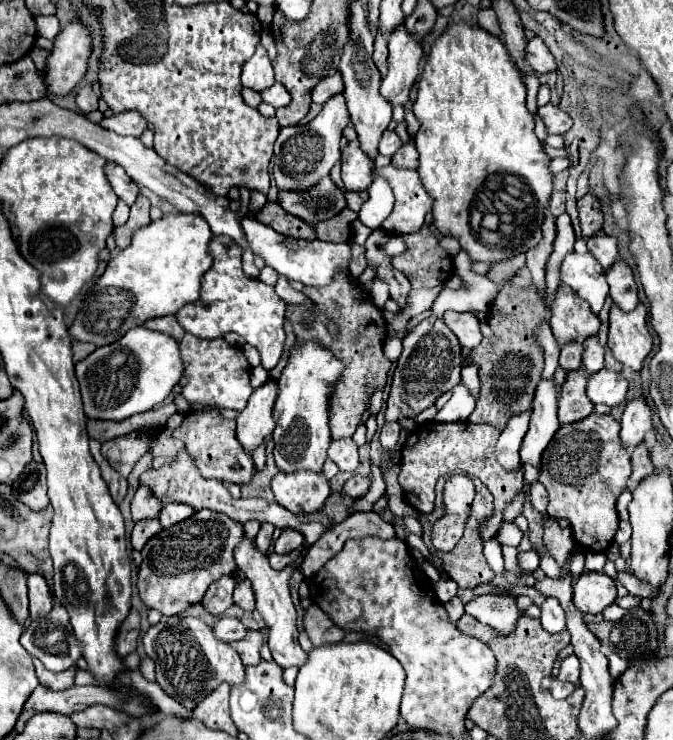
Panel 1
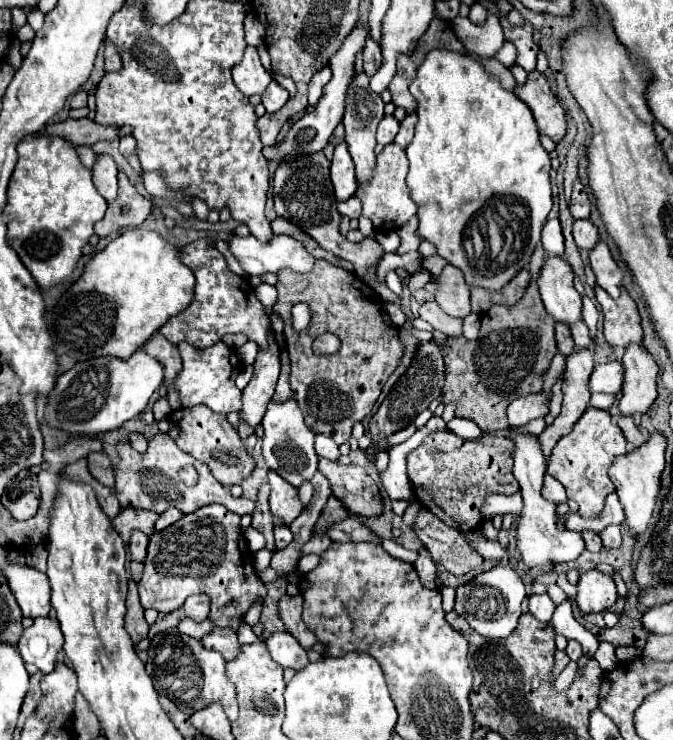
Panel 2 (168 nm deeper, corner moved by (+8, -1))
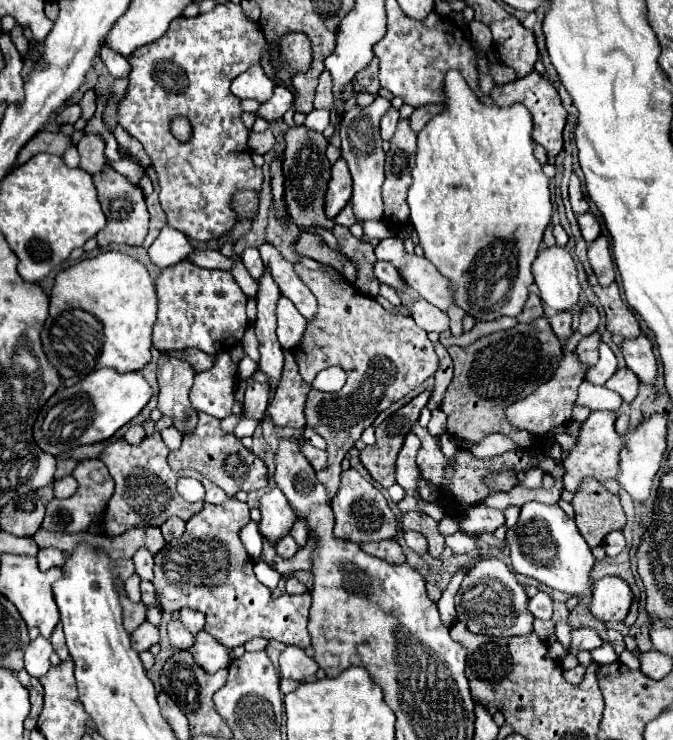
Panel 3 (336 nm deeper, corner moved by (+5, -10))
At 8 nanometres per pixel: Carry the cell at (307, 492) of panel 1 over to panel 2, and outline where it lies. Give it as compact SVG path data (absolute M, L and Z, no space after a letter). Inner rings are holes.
M268 471L268 483L270 483L270 511L272 515L280 517L286 525L290 525L304 509L298 489L290 487L278 473Z

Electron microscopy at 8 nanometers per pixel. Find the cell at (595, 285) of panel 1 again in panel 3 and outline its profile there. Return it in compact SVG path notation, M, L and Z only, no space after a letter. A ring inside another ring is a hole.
M607 344L599 346L599 354L601 354L599 362L587 370L585 382L591 382L595 386L605 386L605 382L617 372L617 358Z

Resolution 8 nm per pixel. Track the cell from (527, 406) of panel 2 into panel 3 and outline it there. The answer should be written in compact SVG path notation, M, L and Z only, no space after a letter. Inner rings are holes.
M575 350L563 354L561 360L559 360L559 366L557 366L557 372L553 372L553 376L545 384L541 384L527 398L515 402L513 406L509 406L505 410L505 416L507 416L509 424L513 424L519 430L527 430L531 434L545 434L553 426L559 426L559 424L567 422L571 412L573 412L573 404L577 400L577 388L583 382L585 370L587 370L587 366L579 360Z

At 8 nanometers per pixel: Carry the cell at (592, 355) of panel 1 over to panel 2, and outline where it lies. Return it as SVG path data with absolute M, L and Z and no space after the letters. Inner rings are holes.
M584 321L574 323L570 329L572 329L572 337L574 337L574 343L576 343L576 349L592 347L592 337L590 337L590 331L588 331Z

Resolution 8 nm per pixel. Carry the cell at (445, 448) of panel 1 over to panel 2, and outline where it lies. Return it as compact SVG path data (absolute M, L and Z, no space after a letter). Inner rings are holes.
M448 429L430 433L420 447L408 455L408 477L416 499L448 527L462 533L476 531L482 525L482 505L490 495L512 495L520 491L512 475L514 443L502 435L484 435L482 439L462 439Z

